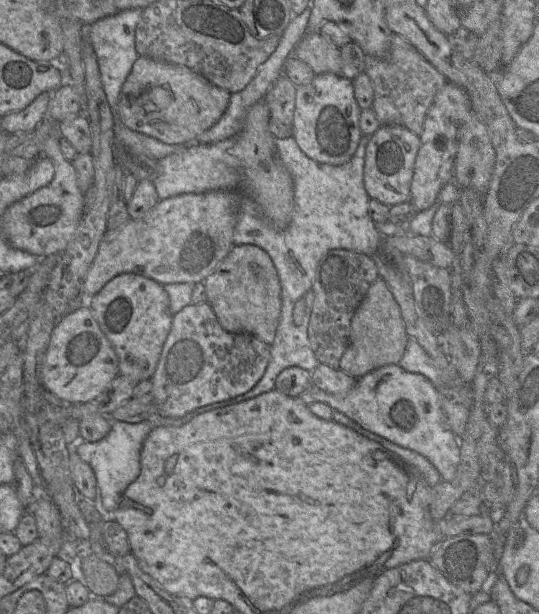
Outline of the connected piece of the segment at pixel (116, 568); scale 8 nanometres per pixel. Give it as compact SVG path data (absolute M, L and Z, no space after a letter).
M80 541L77 555L71 560L72 576L80 580L91 596L105 598L115 592L119 576L124 569L118 564L110 564L96 555L90 541Z

